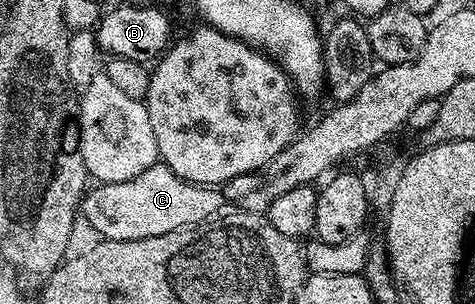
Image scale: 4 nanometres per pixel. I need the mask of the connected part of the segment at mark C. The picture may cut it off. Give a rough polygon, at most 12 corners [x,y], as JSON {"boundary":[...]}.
{"boundary":[[157,163],[88,188],[81,217],[108,241],[216,216],[220,190]]}

